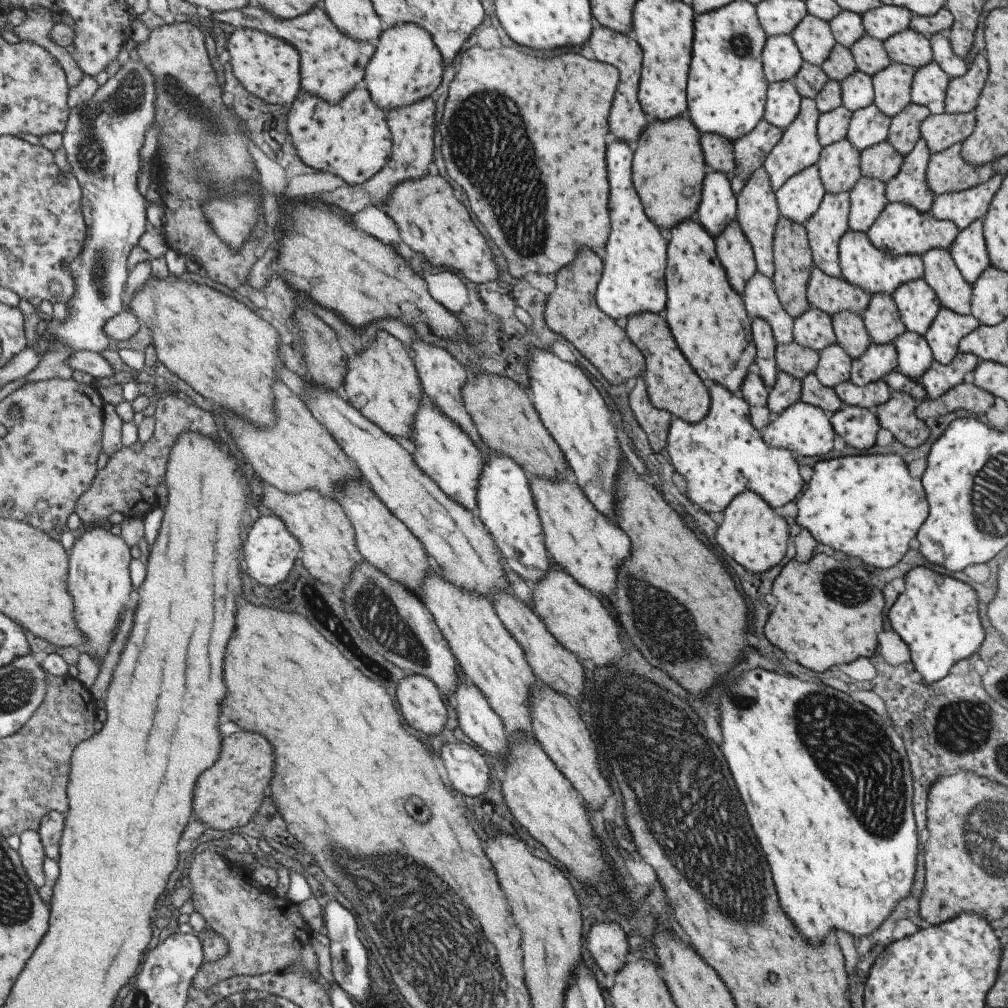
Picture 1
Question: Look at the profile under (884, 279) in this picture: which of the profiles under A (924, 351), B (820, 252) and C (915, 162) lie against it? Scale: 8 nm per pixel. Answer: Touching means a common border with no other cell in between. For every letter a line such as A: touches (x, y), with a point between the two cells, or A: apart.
A: apart
B: touches (837, 253)
C: apart

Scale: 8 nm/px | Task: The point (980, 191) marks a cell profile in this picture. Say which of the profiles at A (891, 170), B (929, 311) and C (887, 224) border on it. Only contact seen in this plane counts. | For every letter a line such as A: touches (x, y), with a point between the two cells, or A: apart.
A: apart
B: apart
C: touches (943, 219)

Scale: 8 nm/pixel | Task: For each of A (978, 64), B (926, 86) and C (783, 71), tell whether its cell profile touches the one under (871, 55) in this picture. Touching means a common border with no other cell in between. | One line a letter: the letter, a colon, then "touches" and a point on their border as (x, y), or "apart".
A: apart
B: apart
C: apart

